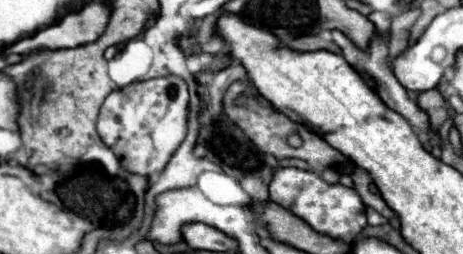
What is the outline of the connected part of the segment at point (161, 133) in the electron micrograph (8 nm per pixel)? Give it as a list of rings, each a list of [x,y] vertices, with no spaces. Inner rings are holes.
[[[166,75],[114,89],[100,109],[96,129],[100,139],[116,153],[116,157],[122,157],[122,165],[130,173],[148,177],[162,171],[188,131],[186,81],[176,75]]]

